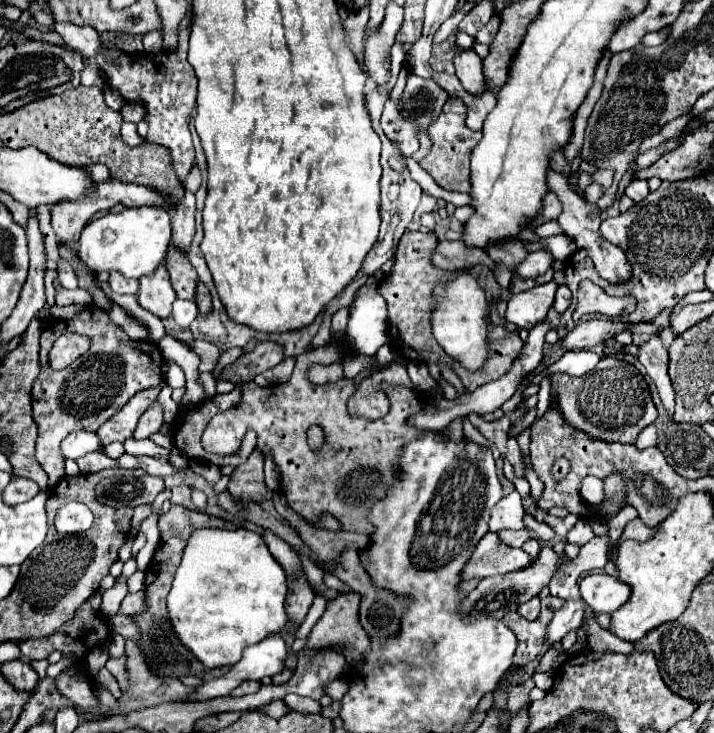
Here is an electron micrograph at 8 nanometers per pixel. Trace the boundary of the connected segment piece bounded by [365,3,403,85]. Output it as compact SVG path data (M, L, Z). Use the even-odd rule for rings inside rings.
M389 3L385 11L385 21L379 29L367 27L365 37L365 67L369 77L377 85L385 85L389 79L389 63L391 63L391 45L395 43L395 35L403 21L403 7Z

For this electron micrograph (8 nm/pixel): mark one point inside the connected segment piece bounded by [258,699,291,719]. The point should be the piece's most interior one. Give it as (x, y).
(277, 708)

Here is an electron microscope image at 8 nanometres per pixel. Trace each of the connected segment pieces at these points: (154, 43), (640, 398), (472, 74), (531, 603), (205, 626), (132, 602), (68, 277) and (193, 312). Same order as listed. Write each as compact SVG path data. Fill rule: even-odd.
M153 31L153 33L147 33L143 37L143 47L147 53L161 53L163 51L163 45L161 45L161 31Z
M615 355L603 357L597 367L583 377L555 373L549 381L563 421L591 439L603 439L607 443L635 443L637 435L657 419L657 409L645 377L635 369L635 365Z
M463 51L455 57L455 69L457 69L457 77L461 81L461 85L465 87L465 91L469 91L471 95L481 95L485 93L485 75L483 75L483 63L481 57L477 53Z
M533 597L533 599L529 599L527 603L521 604L519 609L517 609L517 613L523 615L525 619L535 619L535 617L540 613L540 608L539 597Z
M197 529L193 531L181 565L177 567L173 587L167 595L169 617L179 639L197 655L205 667L235 665L245 647L261 643L267 635L279 635L287 629L289 617L285 611L287 583L281 563L265 547L261 535L249 529Z
M139 591L139 593L127 595L127 597L123 599L123 603L121 603L121 613L125 613L125 615L135 615L135 613L143 611L143 607L145 607L143 591Z
M61 259L57 263L56 271L58 274L58 279L64 288L66 289L78 288L77 277L68 261L65 261L65 259Z
M175 301L175 309L173 309L173 321L181 327L181 329L189 329L189 325L199 317L197 305L195 301Z

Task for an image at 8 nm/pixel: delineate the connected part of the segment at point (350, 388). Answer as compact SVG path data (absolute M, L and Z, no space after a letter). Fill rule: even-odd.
M329 343L325 347L317 347L313 351L307 351L303 355L297 357L297 365L293 371L293 377L287 383L281 385L271 385L271 387L261 387L257 383L245 383L241 387L241 399L237 405L233 405L227 411L217 413L205 433L203 433L203 449L215 455L231 455L239 449L241 439L245 437L245 433L249 429L253 429L257 433L257 449L265 455L271 455L279 473L281 473L281 491L289 503L289 507L293 511L297 511L307 523L313 523L319 519L319 515L323 511L329 511L331 515L335 515L337 521L341 521L345 531L355 531L355 533L363 533L363 535L373 535L373 523L369 523L369 511L373 507L373 503L385 499L389 487L393 483L397 483L399 479L399 459L401 459L401 449L411 443L413 439L425 437L429 431L421 431L417 427L411 427L407 423L407 419L415 413L419 413L421 409L425 409L425 401L421 401L419 393L411 387L405 385L389 385L385 383L385 395L391 401L391 411L377 421L365 421L365 419L355 419L347 415L347 399L355 393L357 383L353 379L341 379L337 383L323 383L323 385L315 385L309 381L309 369L313 365L331 365L331 363L341 363L345 357L345 353ZM311 425L321 425L325 429L325 437L327 443L319 453L313 453L307 445L307 429Z

